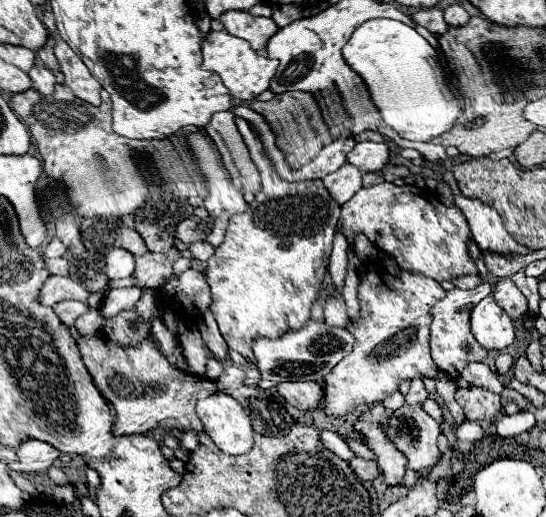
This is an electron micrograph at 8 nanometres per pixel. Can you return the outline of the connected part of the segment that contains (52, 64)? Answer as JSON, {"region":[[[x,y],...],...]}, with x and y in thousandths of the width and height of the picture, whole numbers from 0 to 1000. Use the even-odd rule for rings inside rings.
{"region":[[[90,70],[86,81],[82,81],[82,89],[79,89],[68,104],[71,104],[75,120],[79,120],[90,135],[108,135],[108,120],[104,120],[104,112],[101,112],[101,104],[97,104],[97,89],[101,89],[101,77]]]}

